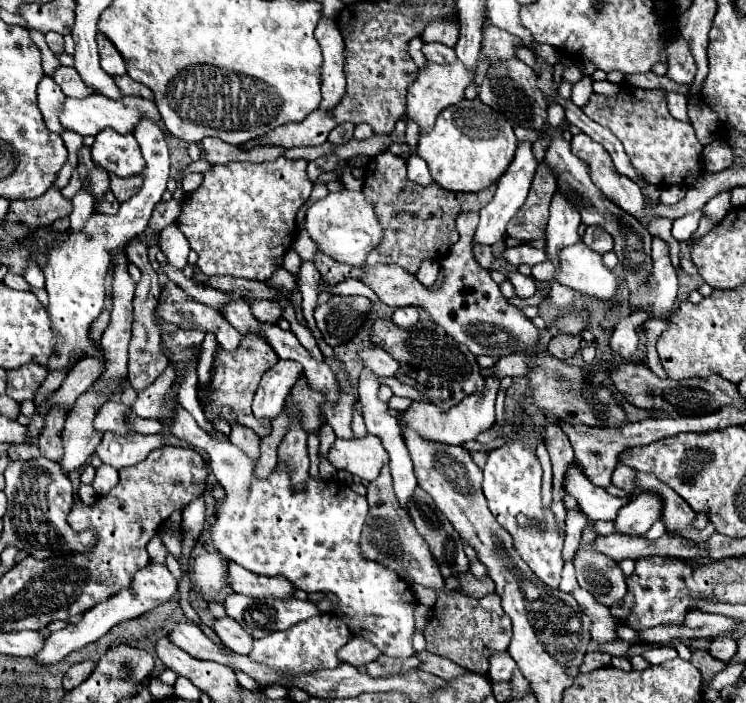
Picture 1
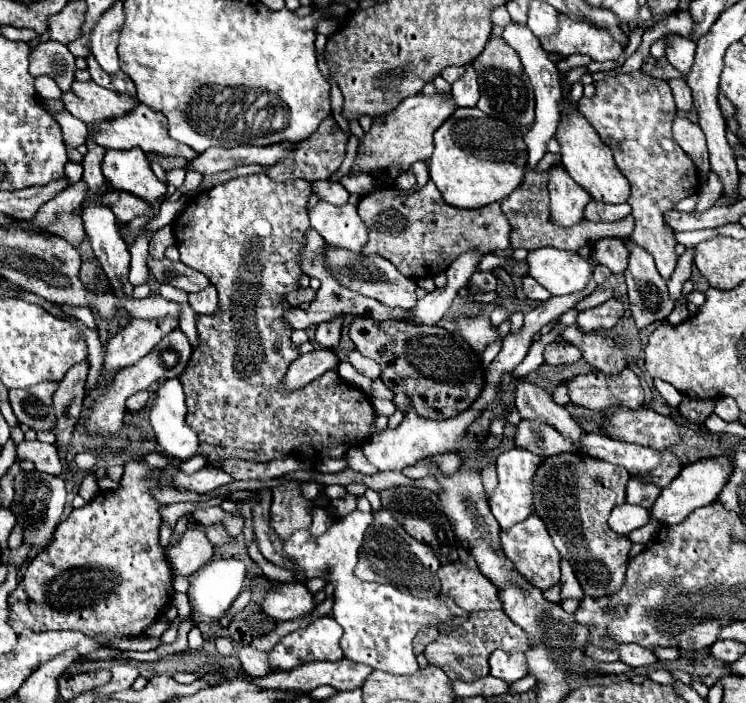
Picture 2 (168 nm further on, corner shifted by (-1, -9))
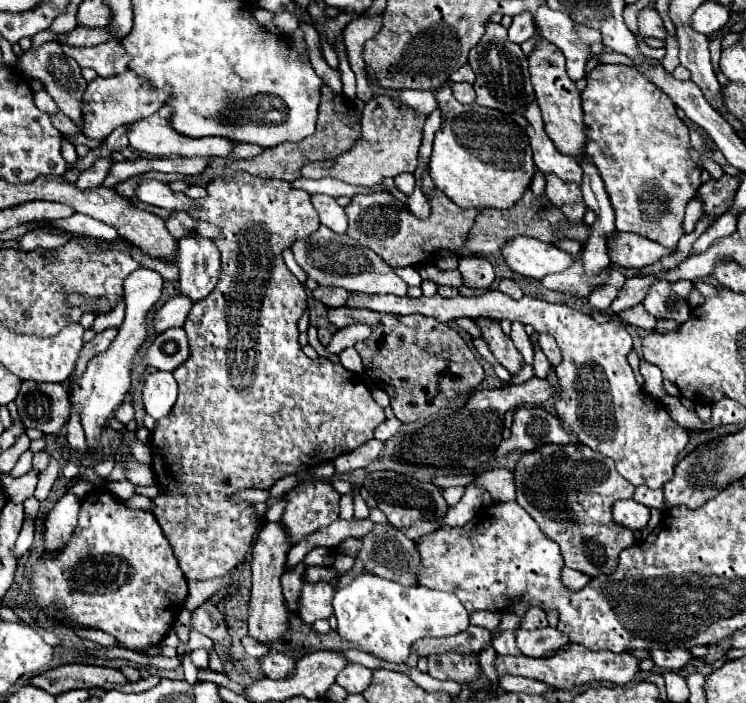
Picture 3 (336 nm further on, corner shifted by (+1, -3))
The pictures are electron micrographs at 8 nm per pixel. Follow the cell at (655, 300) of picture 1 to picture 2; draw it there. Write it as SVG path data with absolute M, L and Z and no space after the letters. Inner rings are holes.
M641 70L607 76L605 80L597 80L593 86L595 94L591 98L583 96L579 100L579 112L589 120L599 138L611 148L615 166L631 186L627 204L631 206L635 228L629 238L653 254L657 270L667 280L677 264L677 240L675 232L665 224L663 216L665 212L673 210L679 200L695 194L699 186L695 164L671 136L671 124L677 116L671 88L665 80L647 76Z

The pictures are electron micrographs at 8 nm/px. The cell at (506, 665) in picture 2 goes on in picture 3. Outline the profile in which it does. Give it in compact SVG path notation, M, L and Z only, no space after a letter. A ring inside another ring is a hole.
M499 632L493 638L493 648L499 656L521 656L515 644L515 632Z

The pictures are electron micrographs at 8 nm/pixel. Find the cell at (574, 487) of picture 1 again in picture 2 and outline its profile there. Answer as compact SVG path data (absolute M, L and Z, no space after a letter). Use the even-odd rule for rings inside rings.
M635 504L615 506L609 516L609 528L617 534L629 534L637 528L643 528L649 522L649 510Z

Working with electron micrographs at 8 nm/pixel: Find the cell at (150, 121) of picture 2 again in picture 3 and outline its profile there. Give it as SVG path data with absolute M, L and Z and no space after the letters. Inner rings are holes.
M161 106L155 114L151 114L149 118L137 120L133 124L127 124L127 138L133 150L141 152L141 154L151 154L155 158L175 158L175 156L229 156L233 142L229 142L227 138L185 138L181 134L177 134L171 126L169 126L169 114L171 108L169 106Z

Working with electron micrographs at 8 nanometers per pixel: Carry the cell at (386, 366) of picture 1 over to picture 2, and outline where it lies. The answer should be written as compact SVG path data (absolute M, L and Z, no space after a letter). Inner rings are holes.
M357 350L349 352L349 358L347 358L347 360L351 362L351 366L353 366L359 374L363 374L363 376L367 376L367 378L371 378L371 380L379 378L379 364L375 364L375 360L369 360L369 358L361 356Z

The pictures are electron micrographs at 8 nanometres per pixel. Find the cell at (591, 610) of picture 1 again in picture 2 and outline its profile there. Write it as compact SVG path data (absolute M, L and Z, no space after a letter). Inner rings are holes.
M603 640L603 648L615 650L621 656L621 662L637 668L637 666L651 666L657 662L657 656L653 650L637 646L637 644L623 644L623 648L615 648L615 644L609 644L609 640Z

